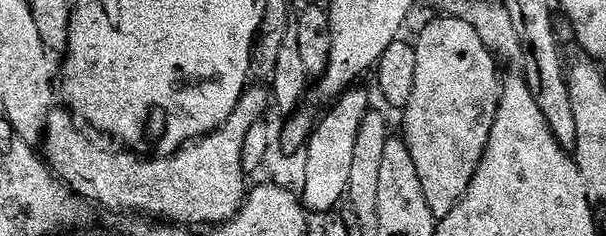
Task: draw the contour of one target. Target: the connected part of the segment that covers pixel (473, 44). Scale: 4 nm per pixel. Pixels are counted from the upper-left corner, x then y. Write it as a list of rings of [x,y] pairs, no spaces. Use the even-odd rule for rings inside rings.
[[[449,16],[435,17],[428,23],[417,36],[413,48],[416,52],[416,88],[412,88],[412,100],[408,100],[404,108],[404,141],[416,163],[424,200],[428,200],[428,208],[432,208],[435,219],[441,220],[456,208],[464,192],[468,192],[468,184],[472,184],[472,176],[476,176],[476,168],[488,148],[488,136],[492,136],[492,124],[502,95],[499,63],[472,24]]]

